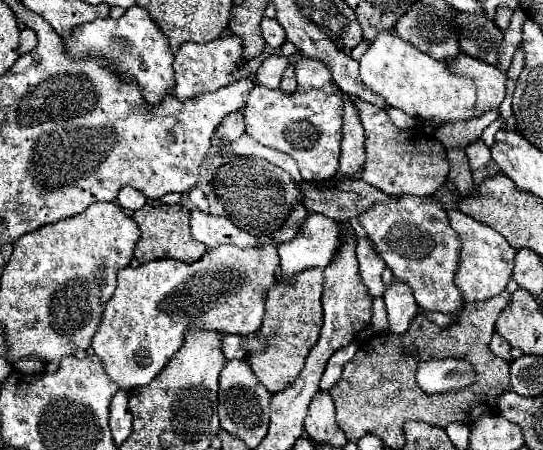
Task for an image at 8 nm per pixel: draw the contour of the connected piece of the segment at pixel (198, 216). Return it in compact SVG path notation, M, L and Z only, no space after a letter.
M200 209L190 211L190 233L196 241L206 245L206 249L216 249L218 245L236 245L240 249L260 247L262 243L274 243L272 239L258 239L250 233L244 233L244 229L236 227L228 217L218 217L204 213Z

